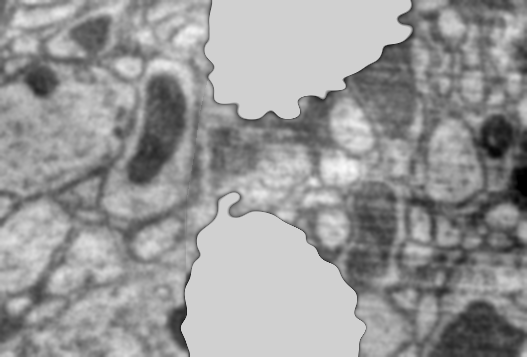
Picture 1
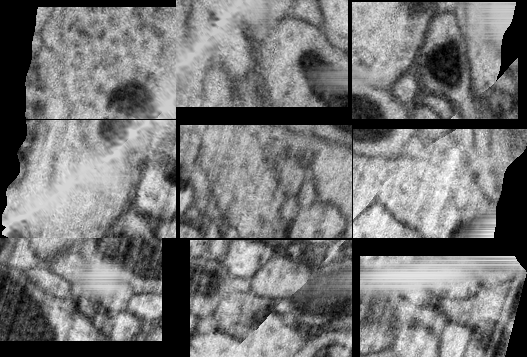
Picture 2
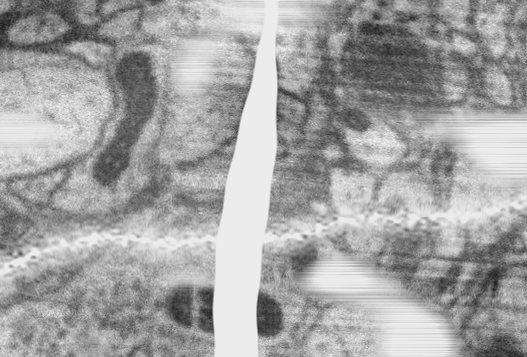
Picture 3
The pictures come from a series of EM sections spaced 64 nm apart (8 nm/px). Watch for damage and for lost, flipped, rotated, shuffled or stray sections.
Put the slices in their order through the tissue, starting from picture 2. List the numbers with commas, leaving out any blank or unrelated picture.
2, 1, 3

